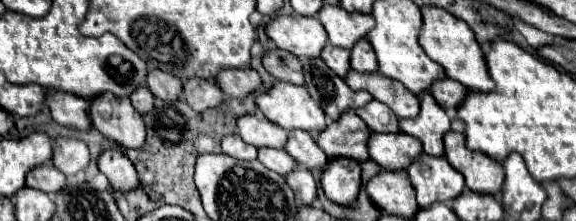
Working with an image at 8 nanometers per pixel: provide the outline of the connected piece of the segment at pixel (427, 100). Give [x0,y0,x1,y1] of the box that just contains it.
[399,91,451,157]

